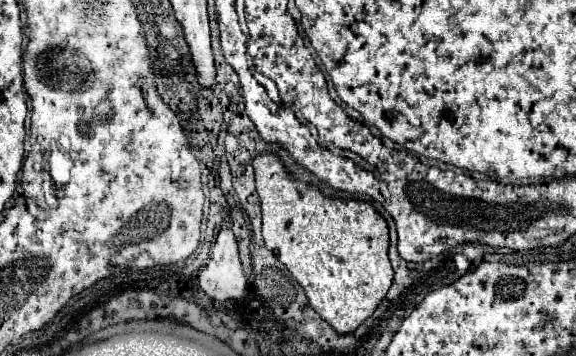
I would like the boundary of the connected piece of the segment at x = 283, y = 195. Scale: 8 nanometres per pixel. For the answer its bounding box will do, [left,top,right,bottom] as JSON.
[252,153,392,333]

